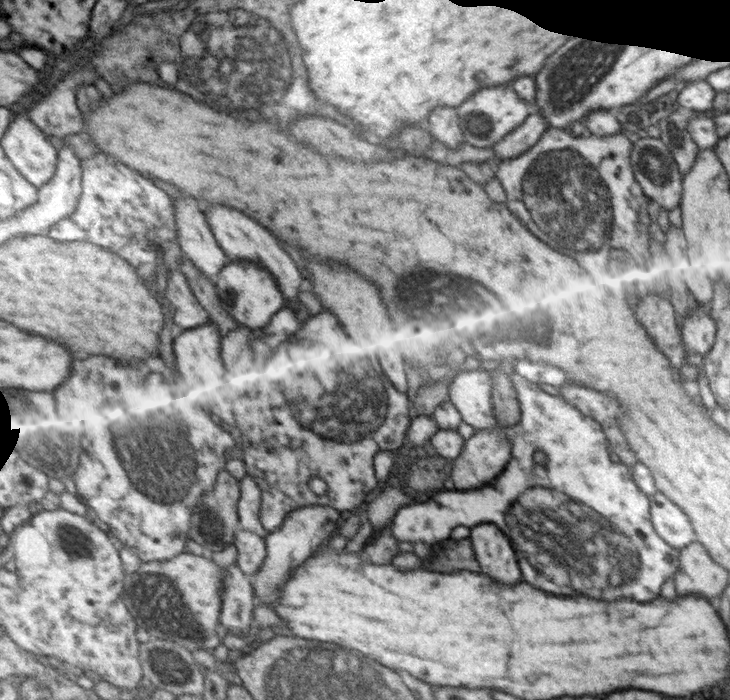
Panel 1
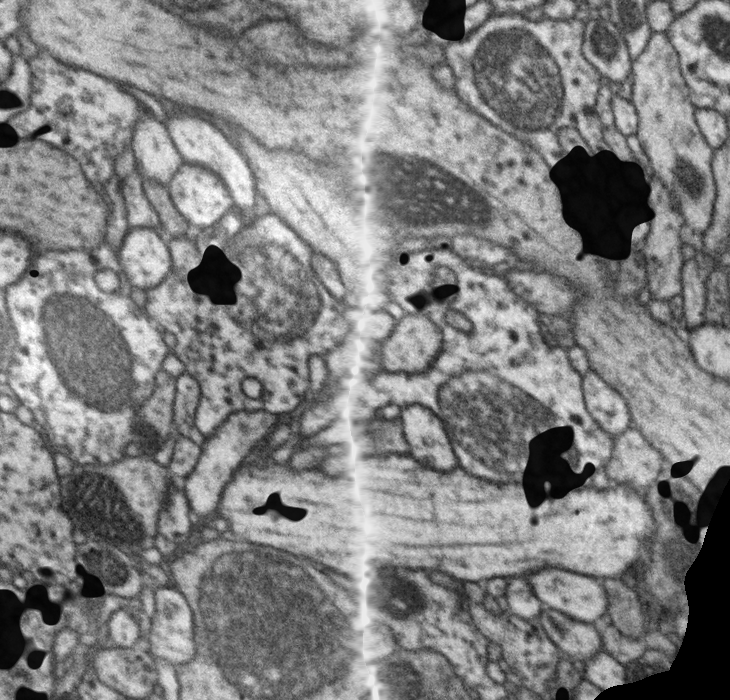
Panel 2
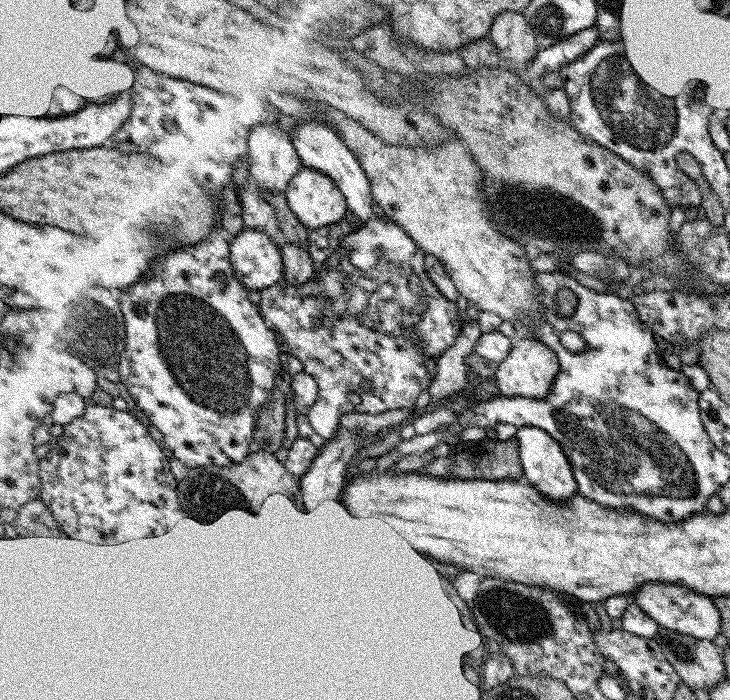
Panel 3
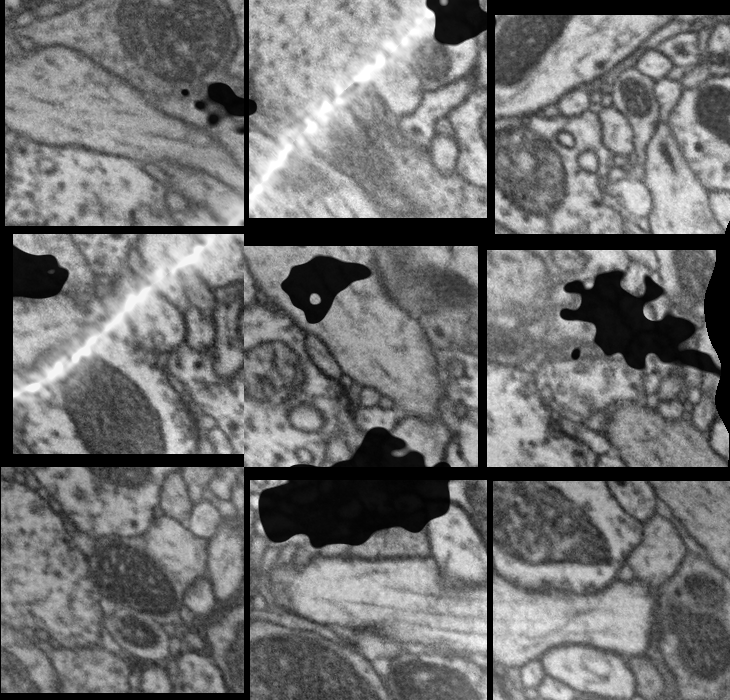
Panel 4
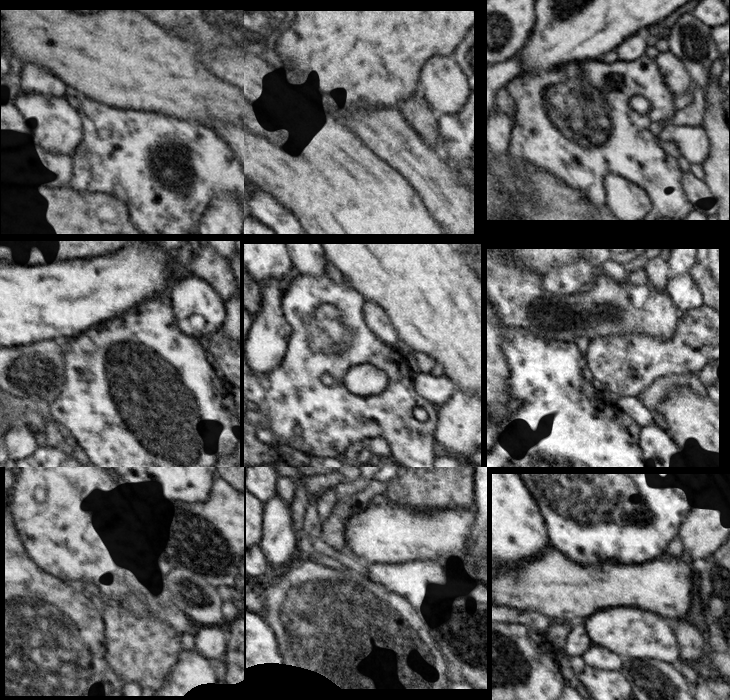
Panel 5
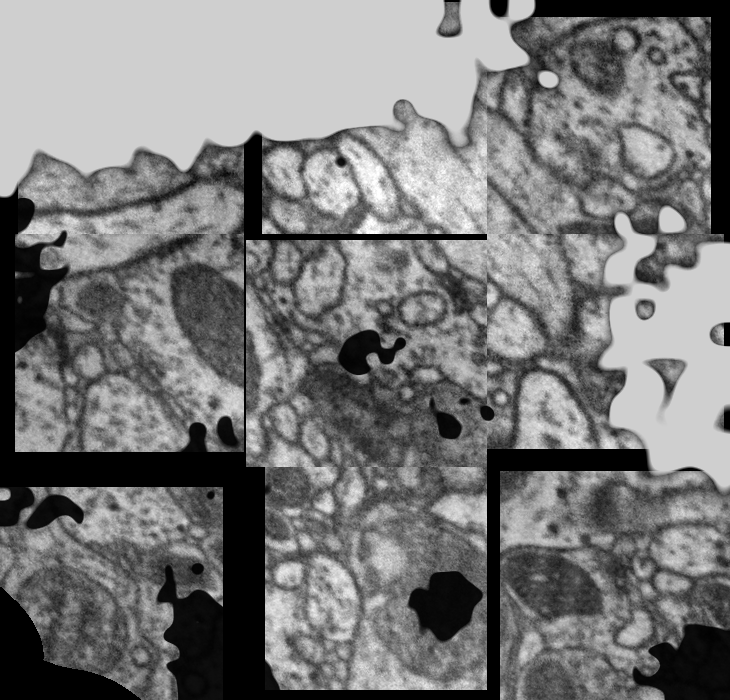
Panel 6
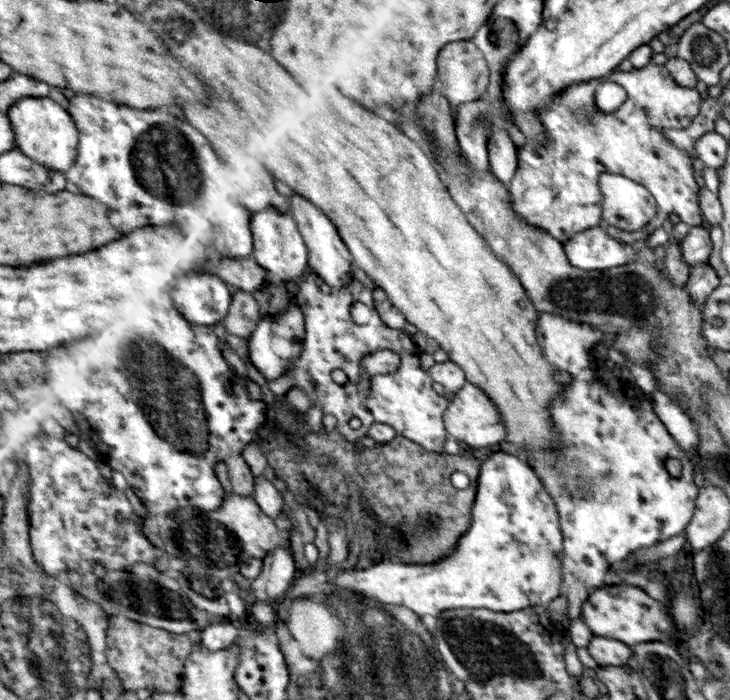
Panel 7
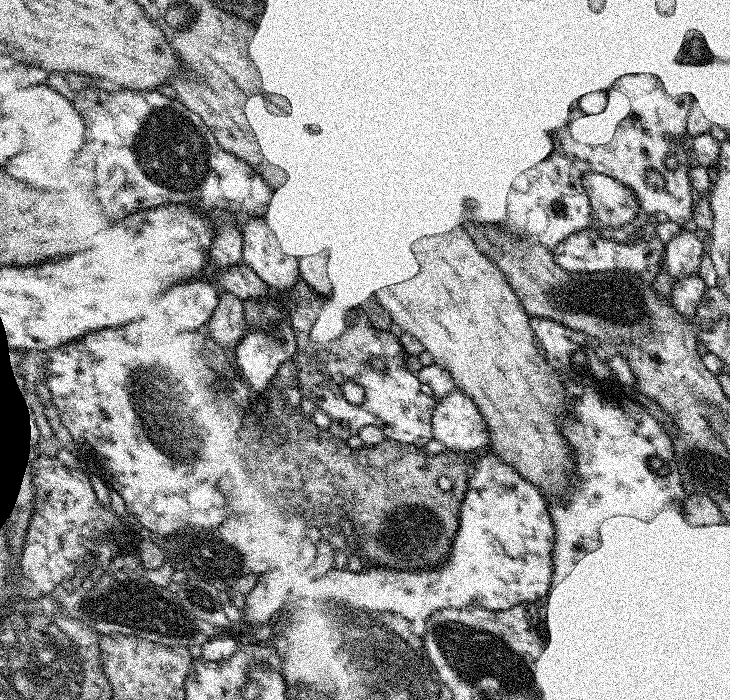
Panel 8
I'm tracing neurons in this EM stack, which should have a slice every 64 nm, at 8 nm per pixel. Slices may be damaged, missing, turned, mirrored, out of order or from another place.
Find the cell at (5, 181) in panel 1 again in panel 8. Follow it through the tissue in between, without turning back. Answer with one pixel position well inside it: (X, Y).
(3, 140)

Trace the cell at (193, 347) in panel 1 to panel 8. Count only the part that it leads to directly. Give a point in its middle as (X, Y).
(190, 307)

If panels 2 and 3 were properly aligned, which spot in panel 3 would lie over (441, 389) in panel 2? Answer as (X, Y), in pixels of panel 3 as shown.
(559, 410)

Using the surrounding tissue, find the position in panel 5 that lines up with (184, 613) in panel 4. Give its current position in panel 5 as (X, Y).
(238, 577)

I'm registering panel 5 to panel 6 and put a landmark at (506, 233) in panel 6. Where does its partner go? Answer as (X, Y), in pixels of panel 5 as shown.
(474, 298)

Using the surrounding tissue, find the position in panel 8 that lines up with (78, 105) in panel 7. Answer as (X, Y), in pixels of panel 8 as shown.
(81, 91)

